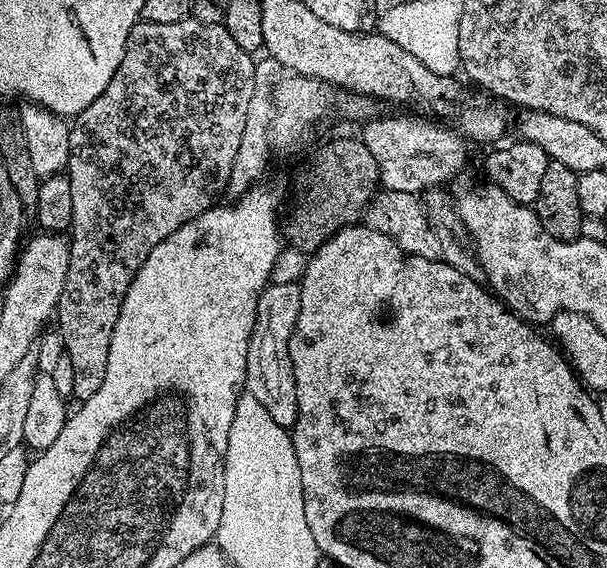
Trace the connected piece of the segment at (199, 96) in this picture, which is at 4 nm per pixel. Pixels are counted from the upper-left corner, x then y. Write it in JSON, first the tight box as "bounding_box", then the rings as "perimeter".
{"bounding_box":[56,18,254,402],"perimeter":[[[193,18],[180,22],[148,22],[142,20],[132,26],[132,34],[128,34],[128,42],[124,50],[124,58],[120,58],[120,66],[116,74],[112,74],[112,82],[79,116],[73,117],[70,124],[68,150],[70,157],[66,163],[65,175],[70,177],[72,186],[72,222],[68,229],[70,241],[70,261],[68,262],[68,278],[64,278],[64,290],[60,294],[56,313],[56,332],[61,336],[65,353],[71,359],[75,388],[73,399],[81,402],[92,398],[96,390],[100,390],[100,382],[104,382],[104,374],[108,370],[108,350],[112,346],[112,330],[116,330],[116,318],[120,318],[120,306],[124,306],[124,294],[128,294],[128,286],[132,286],[132,278],[140,270],[144,258],[152,254],[152,249],[160,246],[168,234],[180,230],[184,222],[192,222],[209,208],[215,207],[214,200],[226,192],[226,184],[232,174],[232,166],[236,162],[236,150],[240,150],[240,138],[244,134],[244,118],[248,118],[248,102],[252,102],[254,93],[253,55],[240,50],[240,45],[228,34],[225,24],[205,24]]]}

